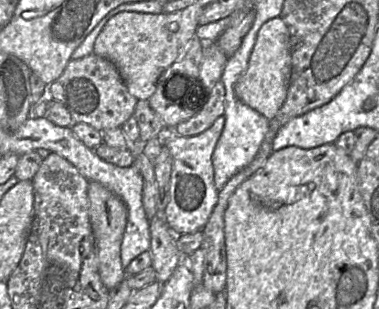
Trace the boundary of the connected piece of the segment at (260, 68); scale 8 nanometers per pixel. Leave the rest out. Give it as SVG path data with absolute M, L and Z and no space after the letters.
M279 16L266 21L259 29L248 67L234 86L235 95L245 105L271 120L286 99L290 70L289 31Z

